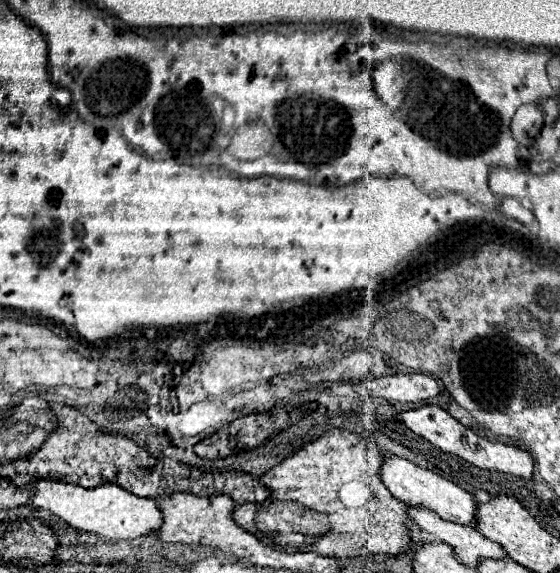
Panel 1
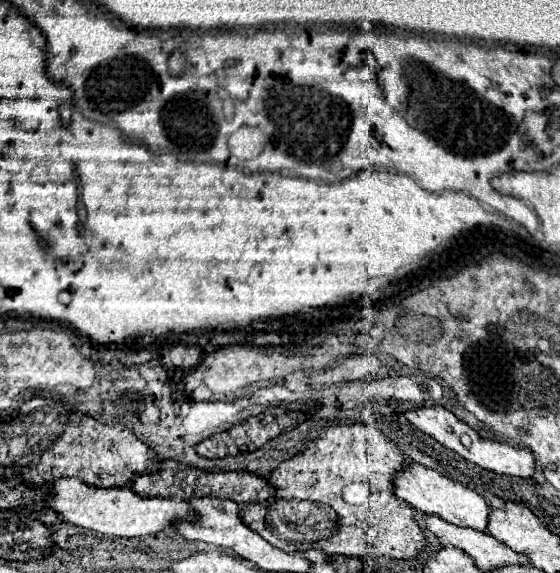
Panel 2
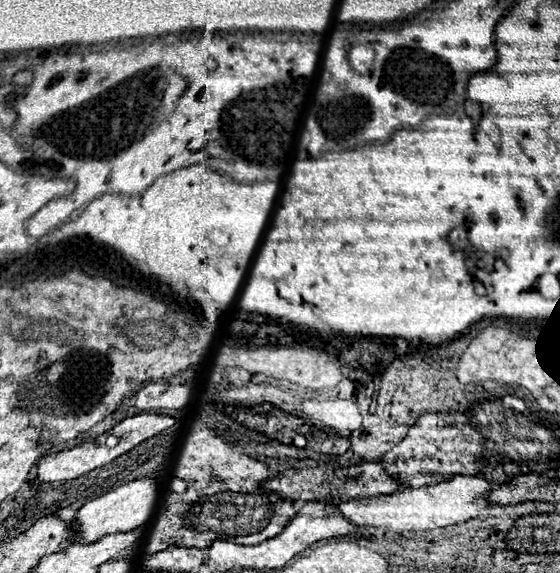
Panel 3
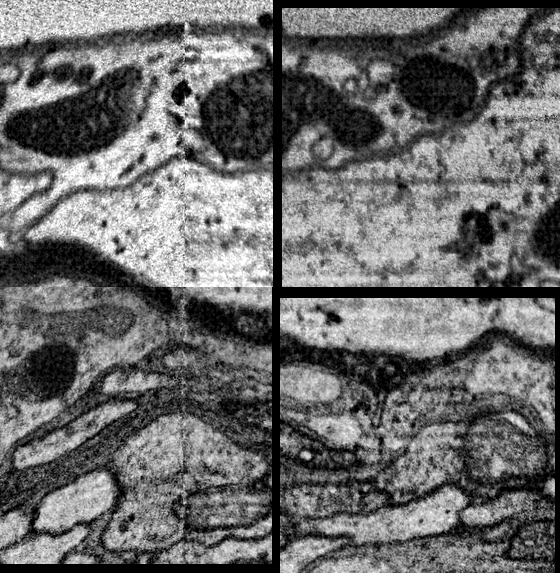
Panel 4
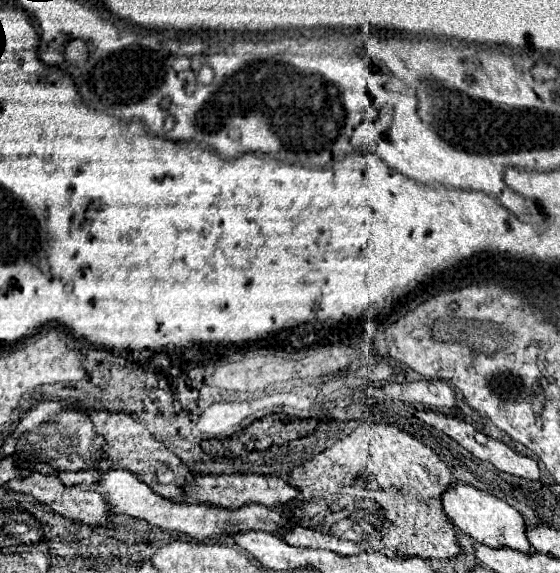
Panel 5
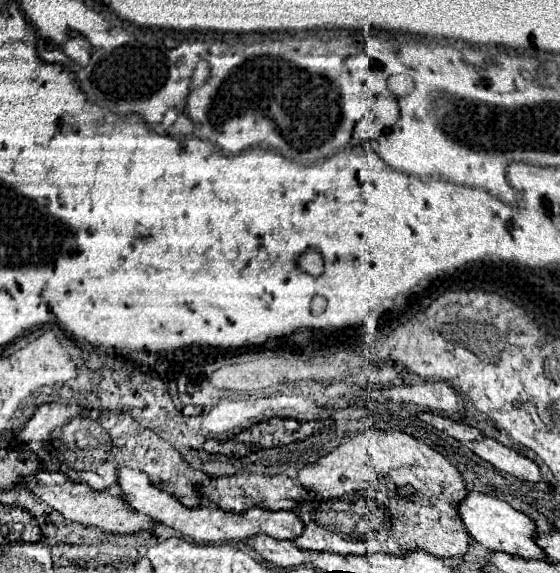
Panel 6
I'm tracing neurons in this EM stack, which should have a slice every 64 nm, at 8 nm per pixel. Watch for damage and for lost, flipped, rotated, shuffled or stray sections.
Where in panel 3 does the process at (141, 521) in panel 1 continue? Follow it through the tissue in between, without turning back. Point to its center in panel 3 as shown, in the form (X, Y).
(440, 506)

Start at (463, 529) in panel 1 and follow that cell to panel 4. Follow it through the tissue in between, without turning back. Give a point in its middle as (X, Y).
(43, 552)

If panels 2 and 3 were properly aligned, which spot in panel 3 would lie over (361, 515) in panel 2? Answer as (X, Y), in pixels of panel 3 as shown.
(178, 509)

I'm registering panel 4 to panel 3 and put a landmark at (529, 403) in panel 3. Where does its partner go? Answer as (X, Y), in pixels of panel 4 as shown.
(533, 417)

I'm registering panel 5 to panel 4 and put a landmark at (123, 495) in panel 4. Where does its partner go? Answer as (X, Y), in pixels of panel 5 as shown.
(427, 504)

